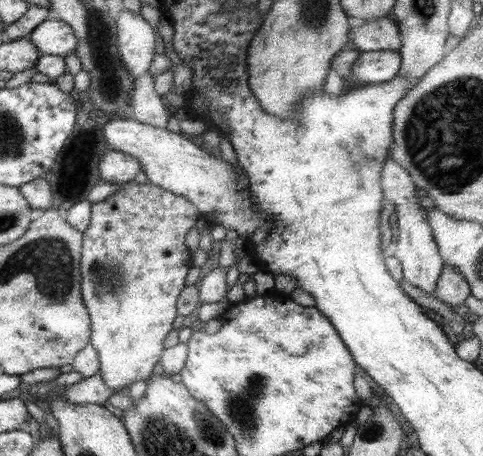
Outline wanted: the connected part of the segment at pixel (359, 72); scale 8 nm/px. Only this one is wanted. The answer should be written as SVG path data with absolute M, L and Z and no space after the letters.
M377 50L362 52L353 62L351 82L354 85L388 82L399 74L400 67L400 51Z

